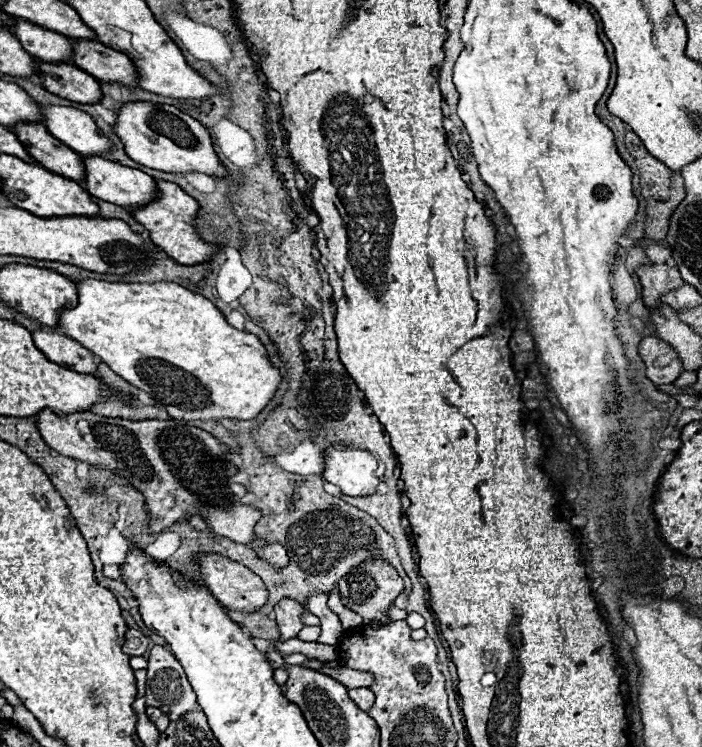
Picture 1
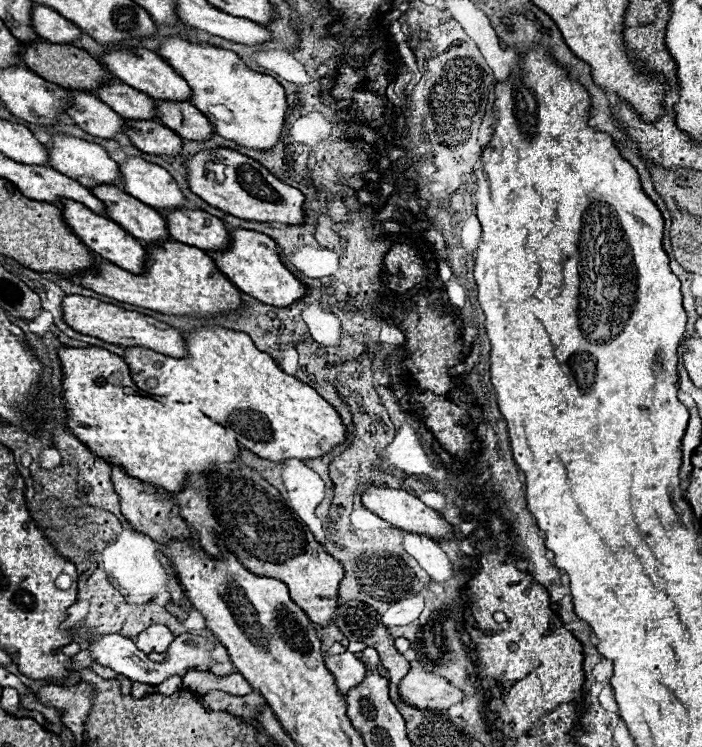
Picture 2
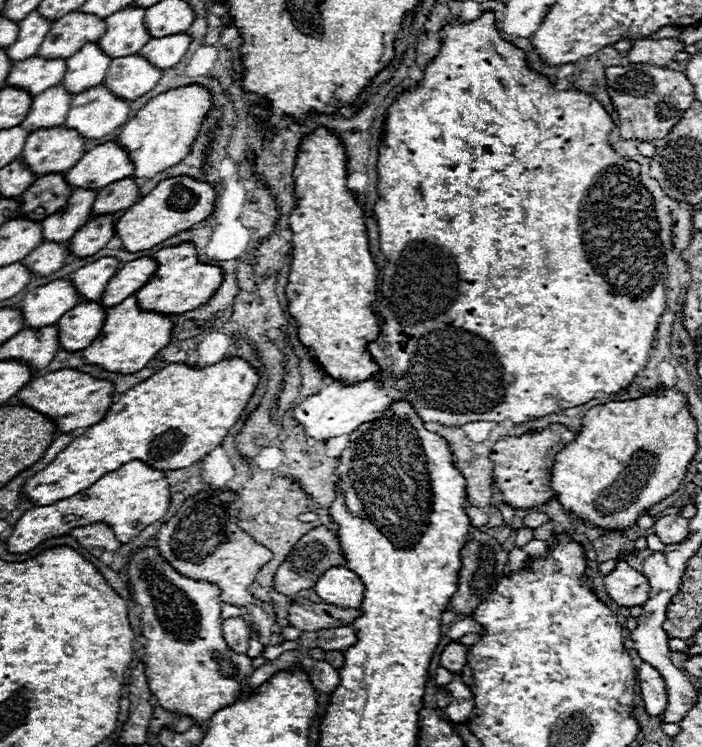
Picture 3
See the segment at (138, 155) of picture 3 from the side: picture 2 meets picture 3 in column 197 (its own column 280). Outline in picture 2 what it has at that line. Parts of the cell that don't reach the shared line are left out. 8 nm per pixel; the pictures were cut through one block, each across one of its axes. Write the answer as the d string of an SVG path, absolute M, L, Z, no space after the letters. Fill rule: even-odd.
M166 38L162 48L158 50L158 56L162 56L192 88L192 104L214 124L216 134L234 140L238 146L254 148L254 150L272 150L278 144L278 138L282 136L284 128L284 116L288 110L286 104L286 92L284 88L266 74L258 74L250 70L234 52L212 48L208 44L192 44L186 38ZM222 104L232 114L232 122L216 120L208 108Z

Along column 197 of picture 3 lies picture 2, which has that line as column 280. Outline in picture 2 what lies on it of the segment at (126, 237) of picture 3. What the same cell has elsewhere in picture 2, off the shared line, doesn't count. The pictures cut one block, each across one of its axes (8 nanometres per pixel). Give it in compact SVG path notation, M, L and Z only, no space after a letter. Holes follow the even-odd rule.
M214 148L204 150L192 156L186 162L186 170L190 174L188 184L194 194L198 194L206 204L232 214L242 220L254 220L254 222L280 222L280 224L304 224L304 194L278 180L274 174L270 174L262 164L256 160L230 150L230 148ZM212 164L224 164L226 166L226 180L216 184L214 172L208 168Z

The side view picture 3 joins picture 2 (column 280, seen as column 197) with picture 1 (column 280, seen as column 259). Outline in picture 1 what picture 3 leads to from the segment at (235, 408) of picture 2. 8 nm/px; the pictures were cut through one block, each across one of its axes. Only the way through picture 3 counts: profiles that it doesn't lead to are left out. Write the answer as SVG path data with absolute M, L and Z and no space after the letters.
M78 280L78 306L62 312L58 328L102 358L118 376L148 392L164 404L176 420L252 420L274 398L282 376L268 360L268 352L258 336L232 328L224 314L204 296L194 294L174 282L126 284L104 280Z

